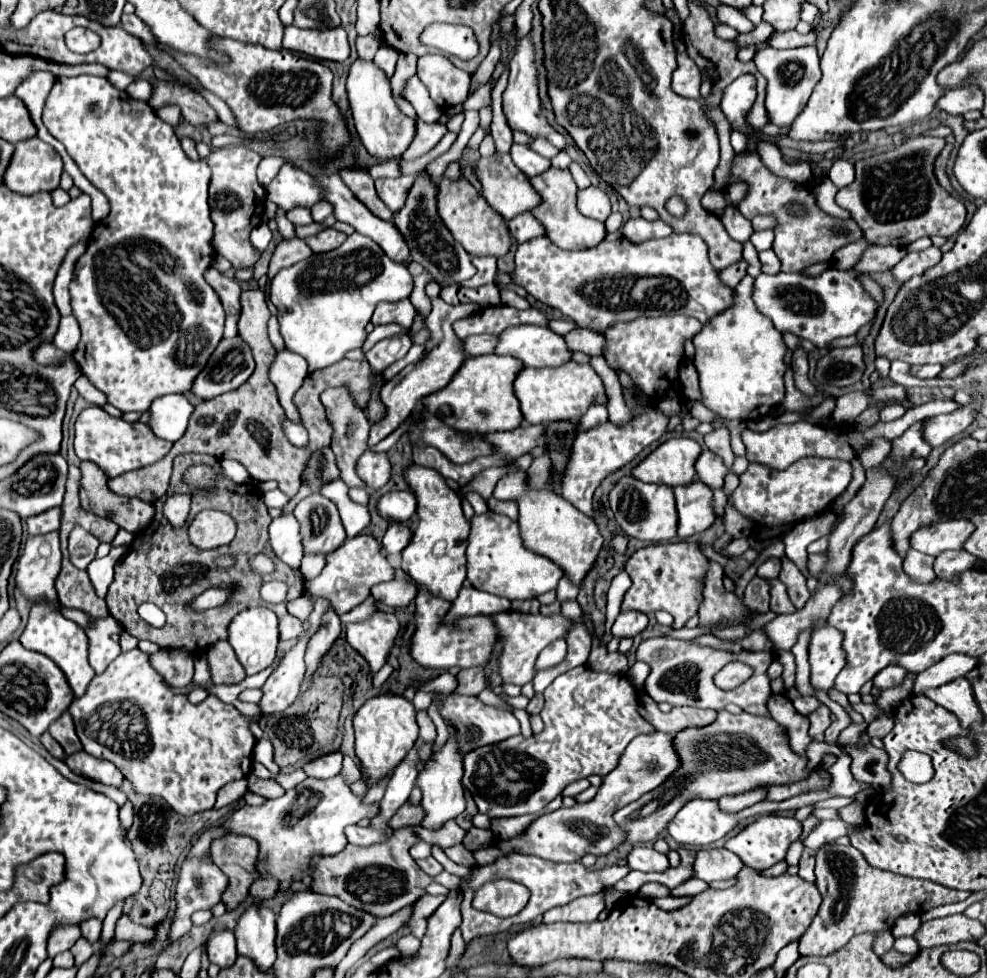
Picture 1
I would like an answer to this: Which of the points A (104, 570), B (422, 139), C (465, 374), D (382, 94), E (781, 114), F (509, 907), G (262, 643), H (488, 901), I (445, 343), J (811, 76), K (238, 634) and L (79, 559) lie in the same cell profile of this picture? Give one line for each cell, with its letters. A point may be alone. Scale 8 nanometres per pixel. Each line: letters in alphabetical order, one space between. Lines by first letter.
A
B
C
D
E J
F H
G K
I
L

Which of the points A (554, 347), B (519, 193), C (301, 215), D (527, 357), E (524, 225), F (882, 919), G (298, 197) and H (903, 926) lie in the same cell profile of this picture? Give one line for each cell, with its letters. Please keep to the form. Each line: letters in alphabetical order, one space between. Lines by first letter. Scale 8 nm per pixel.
A D
B
C
E
F
G
H

